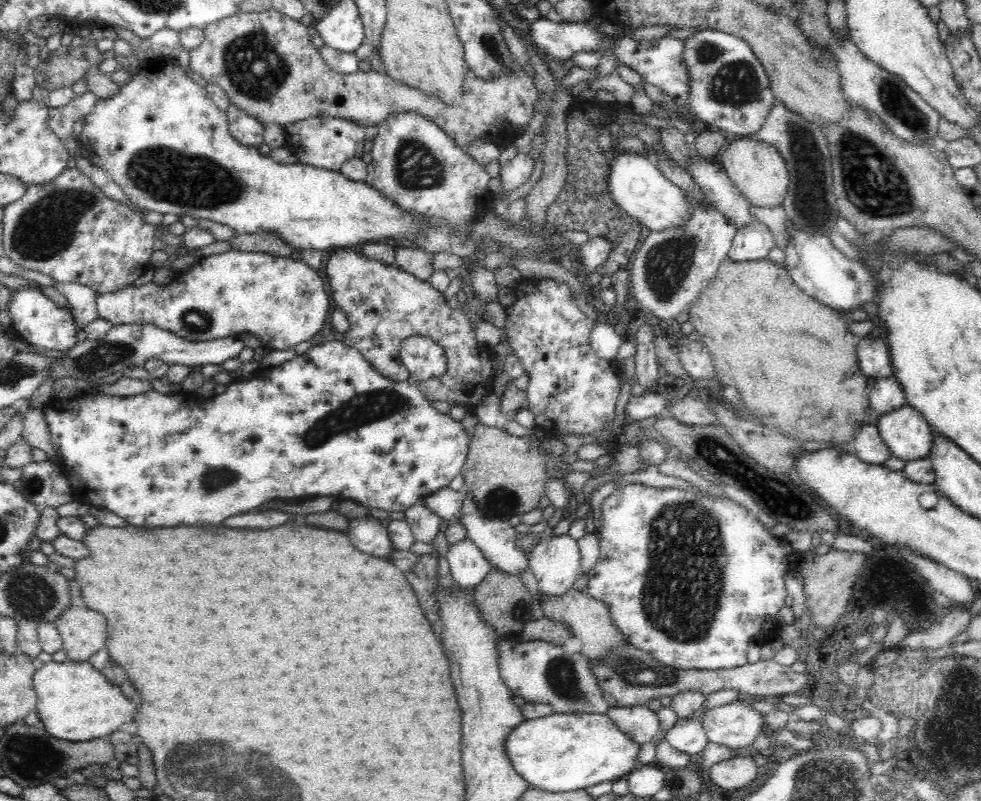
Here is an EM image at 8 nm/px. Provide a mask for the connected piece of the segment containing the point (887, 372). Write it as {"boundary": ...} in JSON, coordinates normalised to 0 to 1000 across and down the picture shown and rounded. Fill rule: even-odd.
{"boundary":[[[878,421],[873,439],[875,454],[881,467],[894,473],[910,469],[909,443],[902,422]]]}

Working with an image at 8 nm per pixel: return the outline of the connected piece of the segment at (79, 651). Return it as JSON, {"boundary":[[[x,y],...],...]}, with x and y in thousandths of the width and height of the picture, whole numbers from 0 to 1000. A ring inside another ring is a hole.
{"boundary":[[[69,759],[55,774],[56,783],[64,801],[64,814],[71,826],[90,826],[98,814],[106,810],[109,798],[107,772],[95,762]]]}

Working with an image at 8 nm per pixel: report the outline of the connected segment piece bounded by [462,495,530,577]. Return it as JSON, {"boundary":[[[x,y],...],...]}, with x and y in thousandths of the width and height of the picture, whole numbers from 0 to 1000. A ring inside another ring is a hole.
{"boundary":[[[479,618],[475,619],[476,624],[473,625],[473,632],[471,632],[471,657],[475,659],[477,672],[485,680],[494,700],[497,702],[502,710],[505,709],[516,719],[530,720],[530,717],[538,714],[538,710],[540,710],[540,703],[538,703],[539,689],[528,683],[528,669],[525,662],[520,658],[518,652],[502,650],[491,644],[487,635],[484,634]]]}

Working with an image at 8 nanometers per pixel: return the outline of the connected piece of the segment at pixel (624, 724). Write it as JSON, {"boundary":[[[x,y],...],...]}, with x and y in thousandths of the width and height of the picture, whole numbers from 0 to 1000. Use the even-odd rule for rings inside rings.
{"boundary":[[[646,881],[646,884],[622,884],[619,894],[641,924],[654,933],[672,915],[668,891],[660,881]]]}

